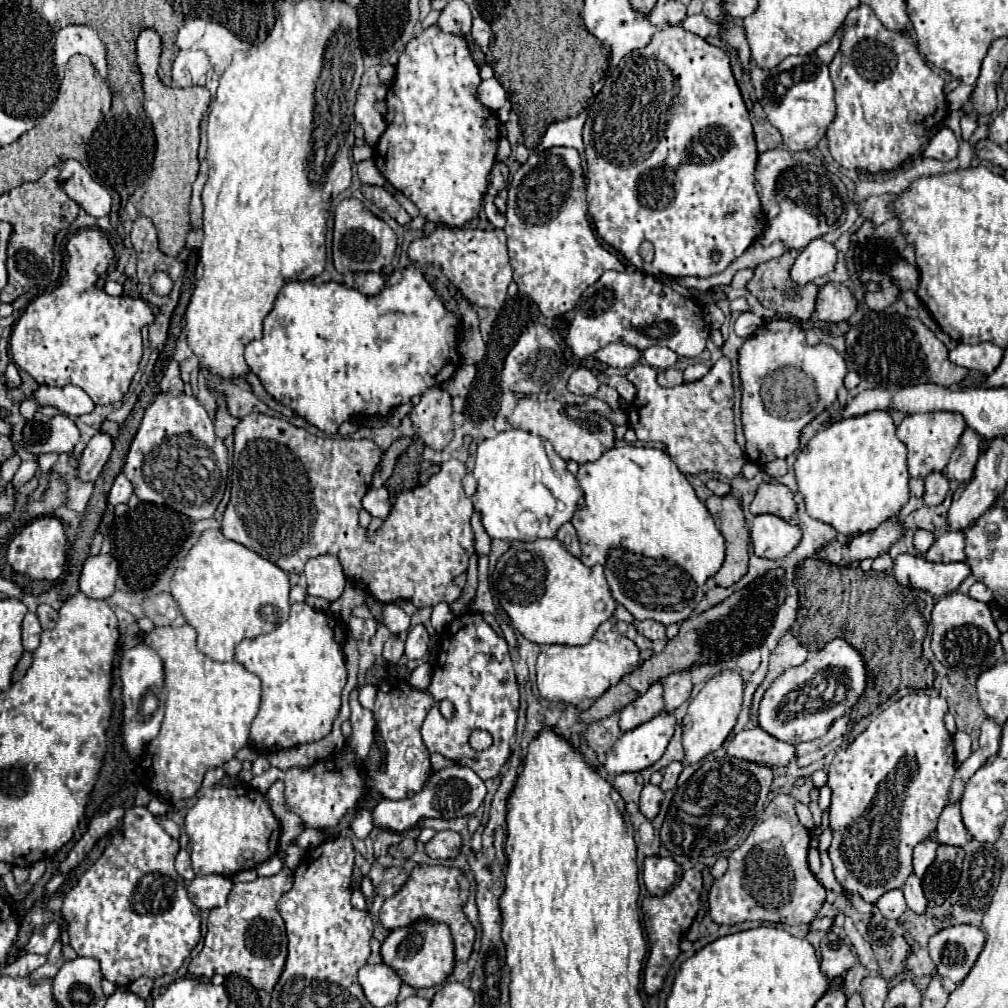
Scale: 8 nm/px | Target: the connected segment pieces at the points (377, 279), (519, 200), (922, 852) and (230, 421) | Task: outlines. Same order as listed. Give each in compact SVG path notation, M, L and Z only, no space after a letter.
M359 274L355 280L355 288L365 296L379 296L379 292L385 288L385 278L381 274Z
M555 146L531 154L527 162L521 164L519 170L513 174L505 214L507 214L505 234L507 234L509 262L513 266L513 280L517 282L519 292L531 298L545 318L553 318L573 310L583 290L595 284L605 270L617 272L625 270L625 264L619 260L619 256L603 248L591 230L585 202L585 176L579 152L575 148Z
M925 838L923 842L919 842L919 846L915 846L915 854L913 854L913 870L917 876L923 876L927 866L935 860L935 852L937 852L939 842L935 838Z
M219 408L217 410L217 416L215 416L215 432L217 432L217 436L221 440L225 440L227 436L231 436L237 424L239 424L239 419L233 418L225 408Z

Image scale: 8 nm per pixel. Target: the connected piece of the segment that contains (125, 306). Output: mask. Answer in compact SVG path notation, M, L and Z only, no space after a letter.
M79 230L67 242L67 274L59 288L33 300L13 328L9 346L17 367L45 386L79 386L95 404L121 400L135 376L141 354L141 328L155 316L141 298L113 298L95 288L99 272L113 264L113 248L105 232Z

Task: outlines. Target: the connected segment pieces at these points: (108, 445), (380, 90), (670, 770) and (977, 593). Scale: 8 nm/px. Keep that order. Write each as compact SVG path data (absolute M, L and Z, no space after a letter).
M97 432L89 440L89 444L87 444L87 448L79 460L79 478L93 482L99 476L103 464L107 462L111 450L113 450L111 436L105 432Z
M365 86L357 94L355 120L363 126L363 130L365 130L365 144L369 148L375 148L375 144L383 136L383 130L387 128L383 114L375 108L375 100L377 98L385 98L385 94L387 94L385 86Z
M671 762L671 764L663 770L663 782L661 782L661 790L663 790L663 792L667 792L667 790L675 788L677 778L679 778L679 774L681 774L681 770L683 770L681 762Z
M975 582L969 588L969 596L975 598L975 600L981 600L981 602L989 602L991 600L991 590L983 582Z

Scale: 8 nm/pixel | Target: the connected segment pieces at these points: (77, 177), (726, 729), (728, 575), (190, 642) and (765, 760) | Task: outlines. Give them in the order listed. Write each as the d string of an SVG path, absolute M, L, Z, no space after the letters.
M65 160L59 172L59 182L65 194L75 200L87 214L99 218L111 212L109 192L97 184L77 160Z
M723 670L719 676L709 680L705 688L689 702L689 710L681 722L683 728L683 750L685 750L685 760L683 766L695 764L713 750L721 748L727 736L731 734L739 708L741 708L741 696L743 696L743 680L737 672L733 670Z
M709 496L705 502L707 510L711 512L717 528L721 530L727 550L723 566L717 574L713 574L713 582L717 586L733 586L747 574L749 564L749 530L745 524L745 516L741 512L739 500L735 496Z
M189 624L179 628L155 628L153 632L143 636L143 644L151 646L159 654L165 670L165 718L161 724L161 732L147 746L147 754L151 758L151 792L169 804L191 798L201 788L203 776L209 768L223 766L227 760L235 756L239 748L243 748L249 742L249 726L255 714L259 712L261 702L261 680L255 674L247 672L239 662L215 662L207 658L203 652L197 650L195 638L197 632Z
M753 728L753 730L743 730L729 740L727 756L743 758L743 760L769 766L769 768L779 768L795 760L797 750L795 746L777 740L765 730Z

